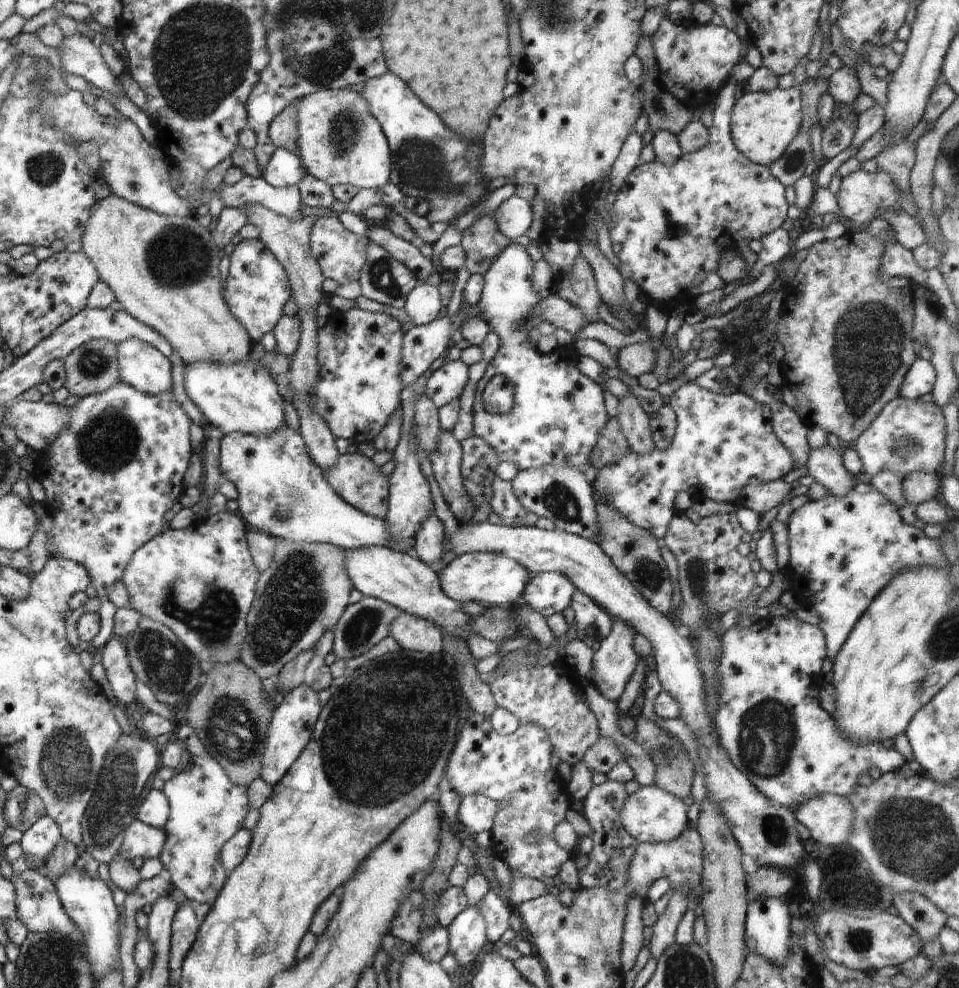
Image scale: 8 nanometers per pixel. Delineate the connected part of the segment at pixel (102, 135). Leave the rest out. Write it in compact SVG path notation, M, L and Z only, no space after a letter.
M68 91L63 95L48 95L41 103L43 111L52 118L55 127L69 132L78 140L93 140L98 145L101 172L111 192L142 208L168 216L188 216L198 207L177 193L169 181L169 159L156 145L148 143L134 121L105 117L86 106L80 91Z

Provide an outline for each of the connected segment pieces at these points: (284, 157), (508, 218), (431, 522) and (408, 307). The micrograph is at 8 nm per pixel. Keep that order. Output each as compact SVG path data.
M277 148L263 168L262 178L275 187L296 186L306 174L298 154Z
M512 195L494 211L498 230L511 241L516 241L533 223L533 210L530 202Z
M428 513L424 520L421 520L420 526L415 534L413 542L414 555L426 564L439 568L440 558L444 556L443 542L445 530L442 521L434 513Z
M419 282L408 294L404 306L406 314L415 325L432 323L440 316L440 295L435 286Z

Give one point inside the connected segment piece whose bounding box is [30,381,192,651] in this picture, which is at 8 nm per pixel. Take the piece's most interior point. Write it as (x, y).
(110, 477)

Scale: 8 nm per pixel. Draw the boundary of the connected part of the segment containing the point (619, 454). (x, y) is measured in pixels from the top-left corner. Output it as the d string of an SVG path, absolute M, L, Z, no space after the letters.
M610 417L599 436L596 446L590 453L593 470L617 463L623 456L631 452L626 437L622 434L620 423L616 417Z

